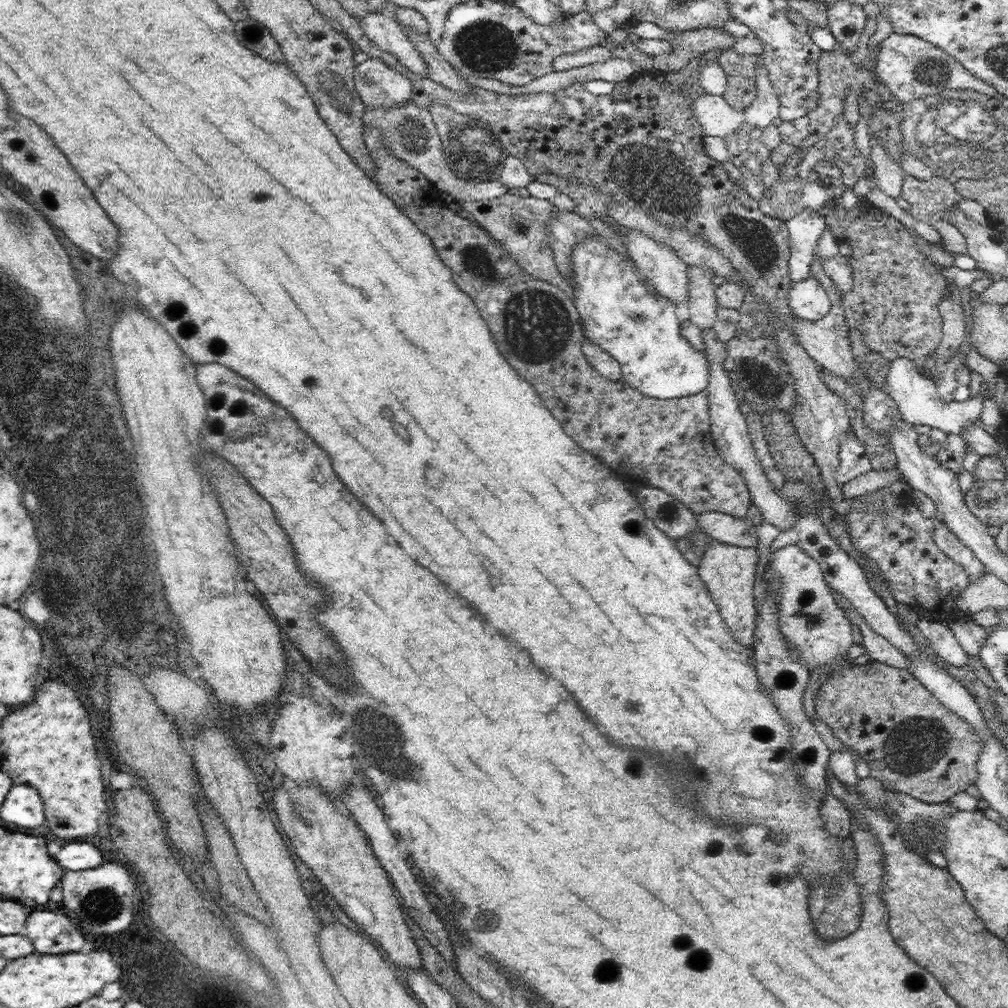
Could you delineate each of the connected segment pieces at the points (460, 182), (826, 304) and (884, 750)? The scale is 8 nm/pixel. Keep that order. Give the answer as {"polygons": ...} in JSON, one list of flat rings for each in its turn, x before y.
{"polygons":[[[412,99,400,104,400,106,394,106,390,110,365,107,362,120,364,126,378,127,382,131,385,146,391,151,393,156,408,161,409,165,412,165,418,171,422,171,428,182,435,186,437,193,447,192,452,196,454,202,492,200,492,198,504,196,509,189,500,180,474,182,474,180,469,178,458,178,447,165,442,141,431,112,429,109,420,108]],[[808,274,804,280,794,282,794,285,788,292,787,298,789,307,793,310,793,314,797,318,807,320,808,322,816,322,816,320,820,320,821,317,826,316,830,312,831,300,828,298,829,294,816,279]],[[872,660,864,665,840,667,820,685,813,703,817,718,830,727,846,748,866,760,870,777,880,780,888,791,901,792,936,804,948,801,971,784,977,784,976,761,983,744,979,742,973,728,948,710,910,670]]]}

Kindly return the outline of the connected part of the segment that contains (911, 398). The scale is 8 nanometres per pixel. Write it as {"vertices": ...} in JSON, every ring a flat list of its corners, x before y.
{"vertices":[[898,357,890,361,885,380,885,390,898,403,898,409,900,409,902,417,910,425,928,424,928,426,939,428,946,433,959,435,966,425,980,419,982,404,984,404,984,395,981,393,973,398,968,397,964,401,944,402,937,395,934,380,930,376,923,375,917,369,917,364,906,357]]}

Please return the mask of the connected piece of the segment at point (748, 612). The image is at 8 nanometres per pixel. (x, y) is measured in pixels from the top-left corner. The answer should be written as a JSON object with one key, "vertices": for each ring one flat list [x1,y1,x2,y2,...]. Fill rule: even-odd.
{"vertices":[[707,538,706,550,700,558,698,572,711,599,718,607,724,625,744,648,753,648,755,640,756,606,754,605,754,575,759,563,756,547,744,548]]}

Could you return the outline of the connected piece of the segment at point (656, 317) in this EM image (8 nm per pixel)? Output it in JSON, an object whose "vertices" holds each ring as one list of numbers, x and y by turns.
{"vertices":[[592,236,572,250,572,269,574,269,574,298,578,309,583,337,596,341,604,347,621,366,621,378,636,390,646,396,656,399,673,399,682,396,692,396,705,390,709,383,709,370,703,352,694,349,680,335,680,321,676,317,676,306,664,296,654,295,654,288,649,286,640,276,632,263,623,252,620,254,610,247,604,239]]}

